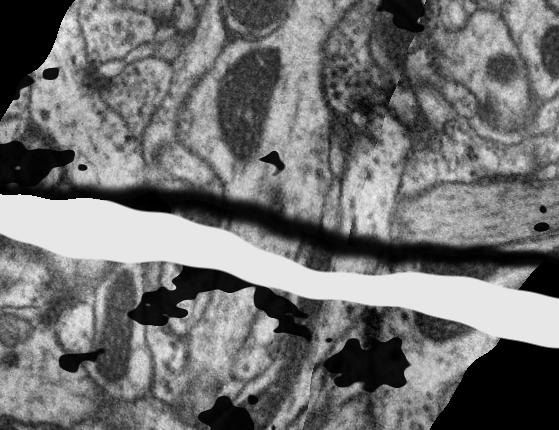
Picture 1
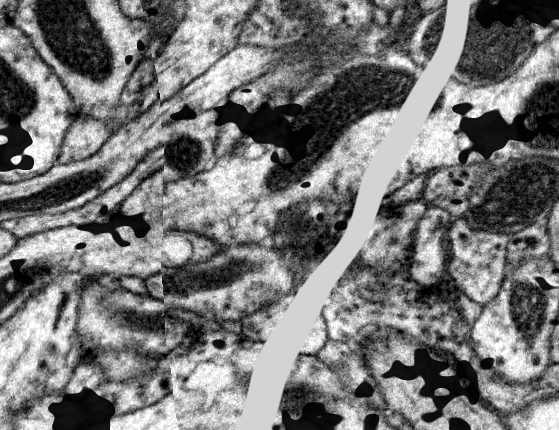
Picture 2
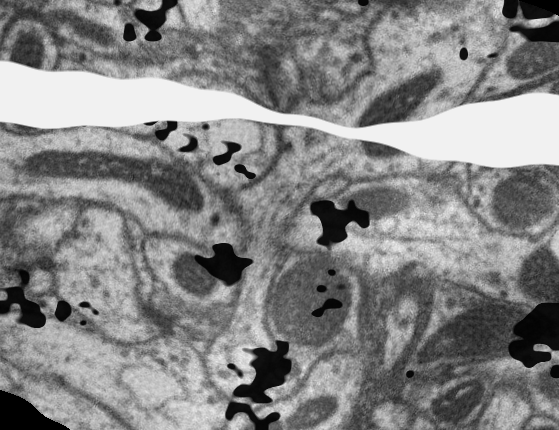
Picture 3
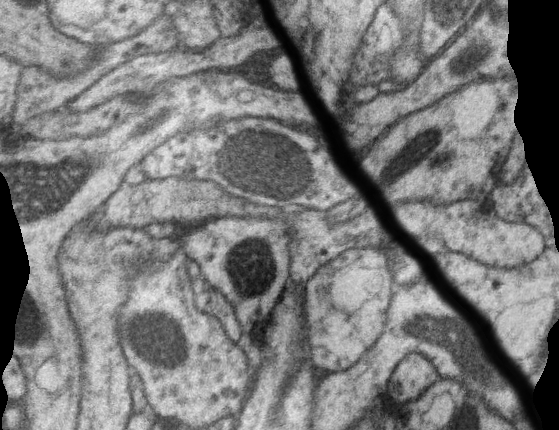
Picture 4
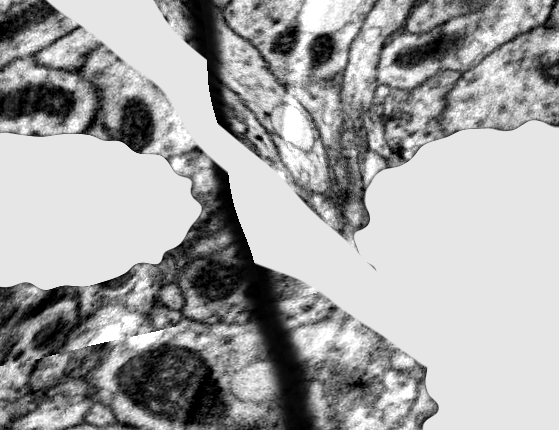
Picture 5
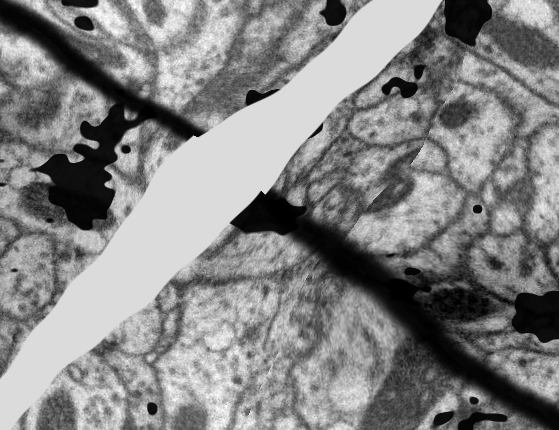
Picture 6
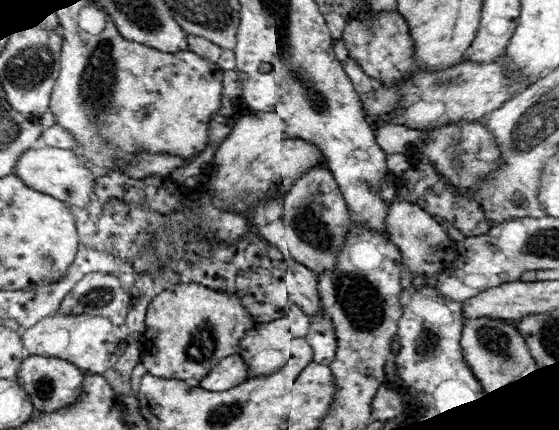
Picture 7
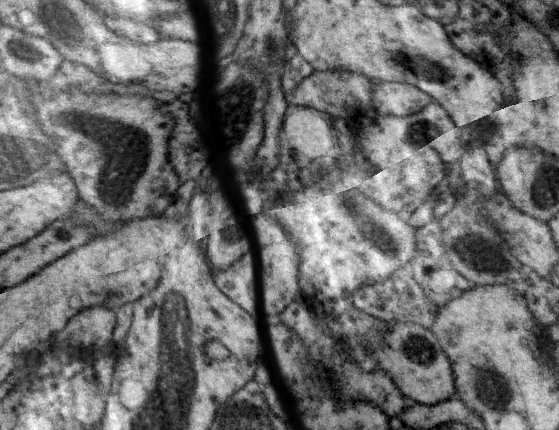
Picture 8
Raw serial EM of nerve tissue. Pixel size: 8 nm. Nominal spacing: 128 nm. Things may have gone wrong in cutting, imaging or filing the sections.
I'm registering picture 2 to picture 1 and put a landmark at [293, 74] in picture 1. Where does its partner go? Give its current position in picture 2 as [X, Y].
[432, 129]

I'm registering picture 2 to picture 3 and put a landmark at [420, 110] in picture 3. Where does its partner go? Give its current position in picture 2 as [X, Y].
[336, 58]

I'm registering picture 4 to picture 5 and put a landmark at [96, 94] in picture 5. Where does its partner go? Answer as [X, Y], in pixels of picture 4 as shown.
[462, 362]

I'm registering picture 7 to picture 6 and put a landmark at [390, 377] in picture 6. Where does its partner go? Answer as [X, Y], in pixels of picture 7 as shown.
[121, 122]

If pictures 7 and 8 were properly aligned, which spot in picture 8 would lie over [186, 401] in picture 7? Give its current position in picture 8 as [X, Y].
[467, 106]

